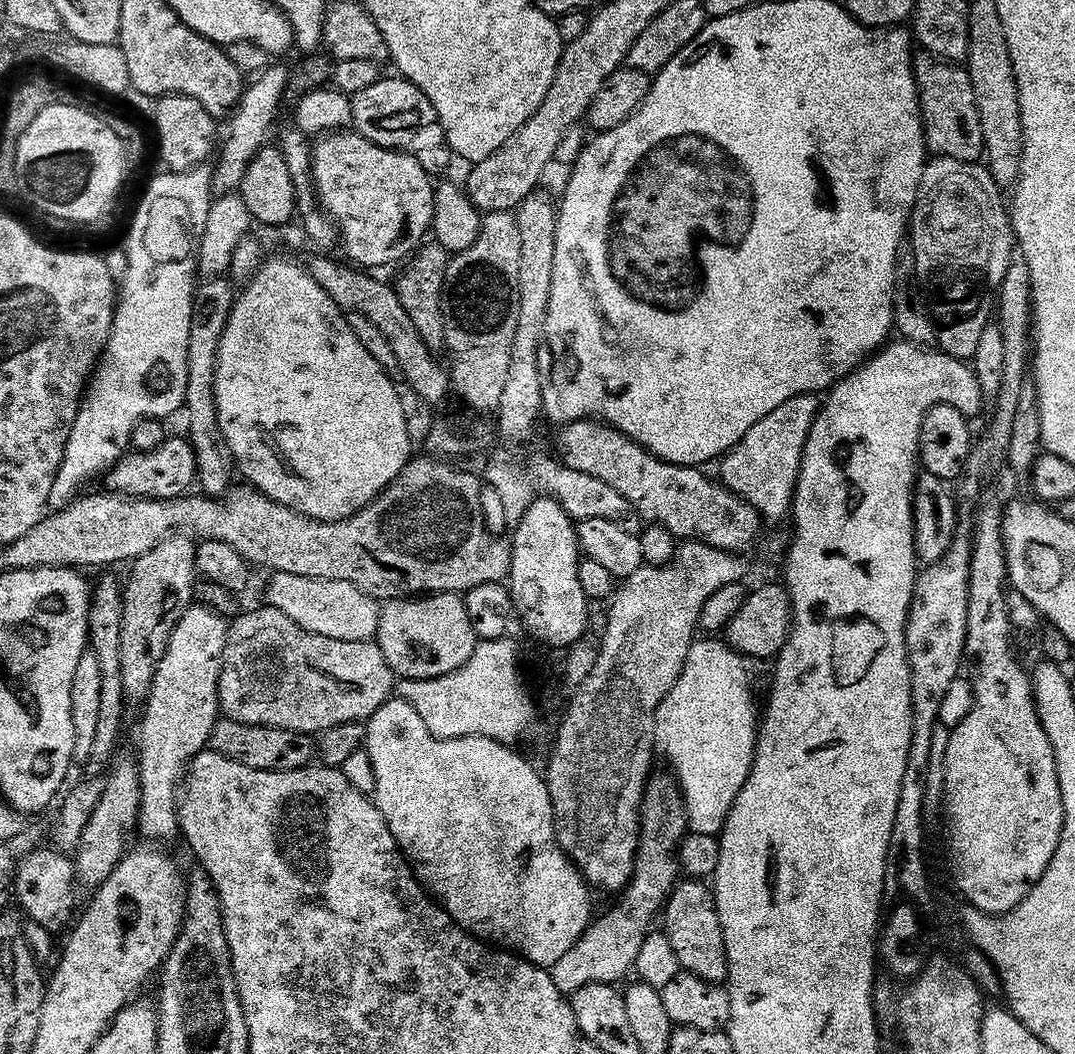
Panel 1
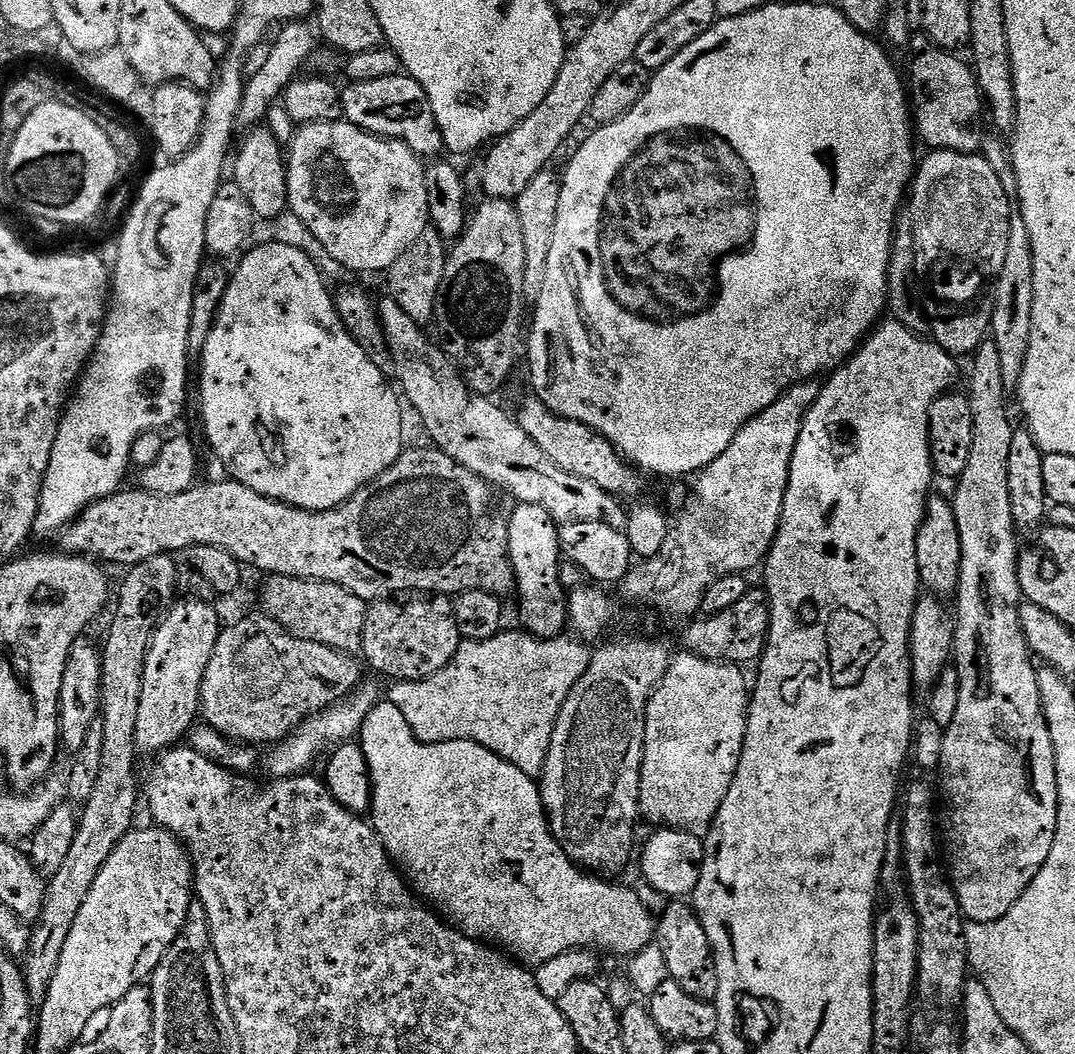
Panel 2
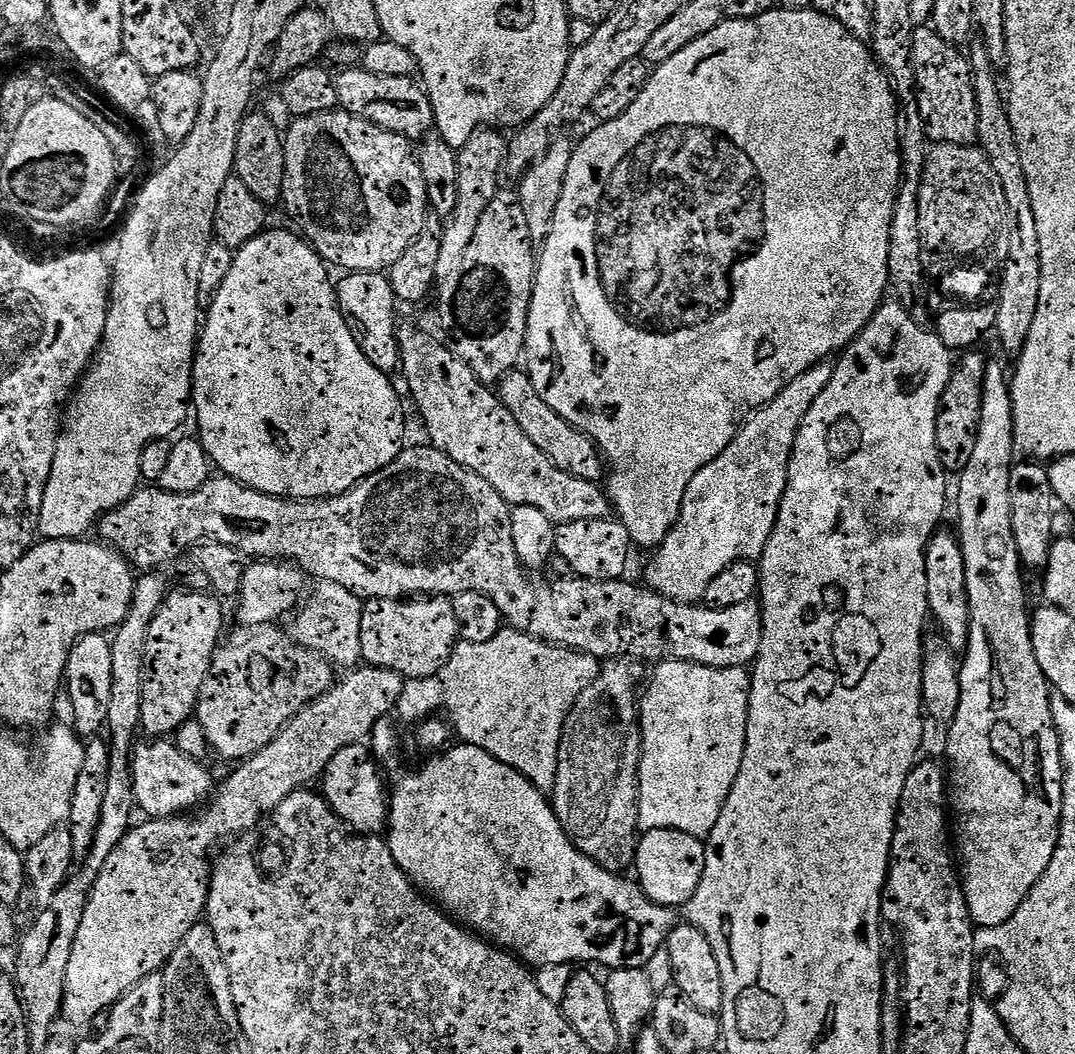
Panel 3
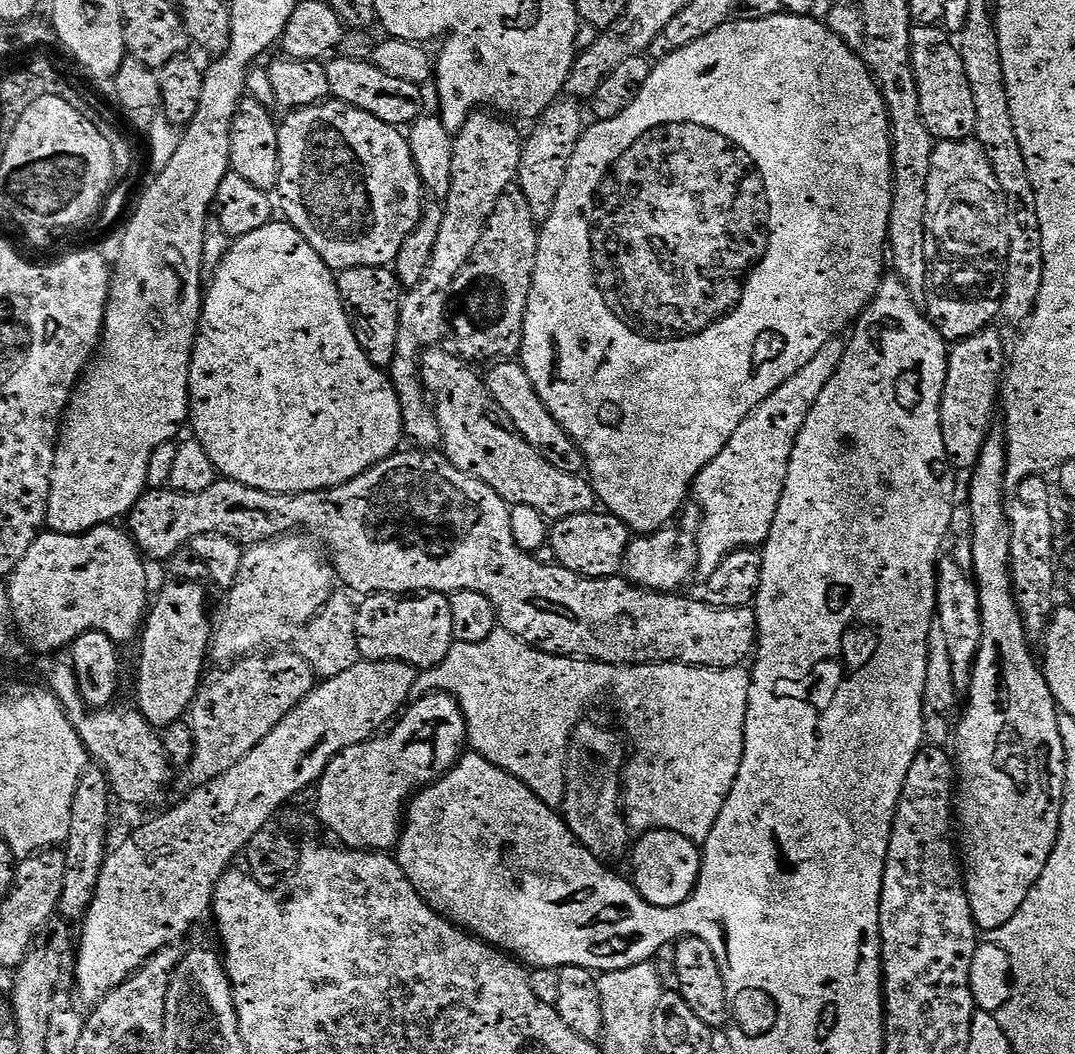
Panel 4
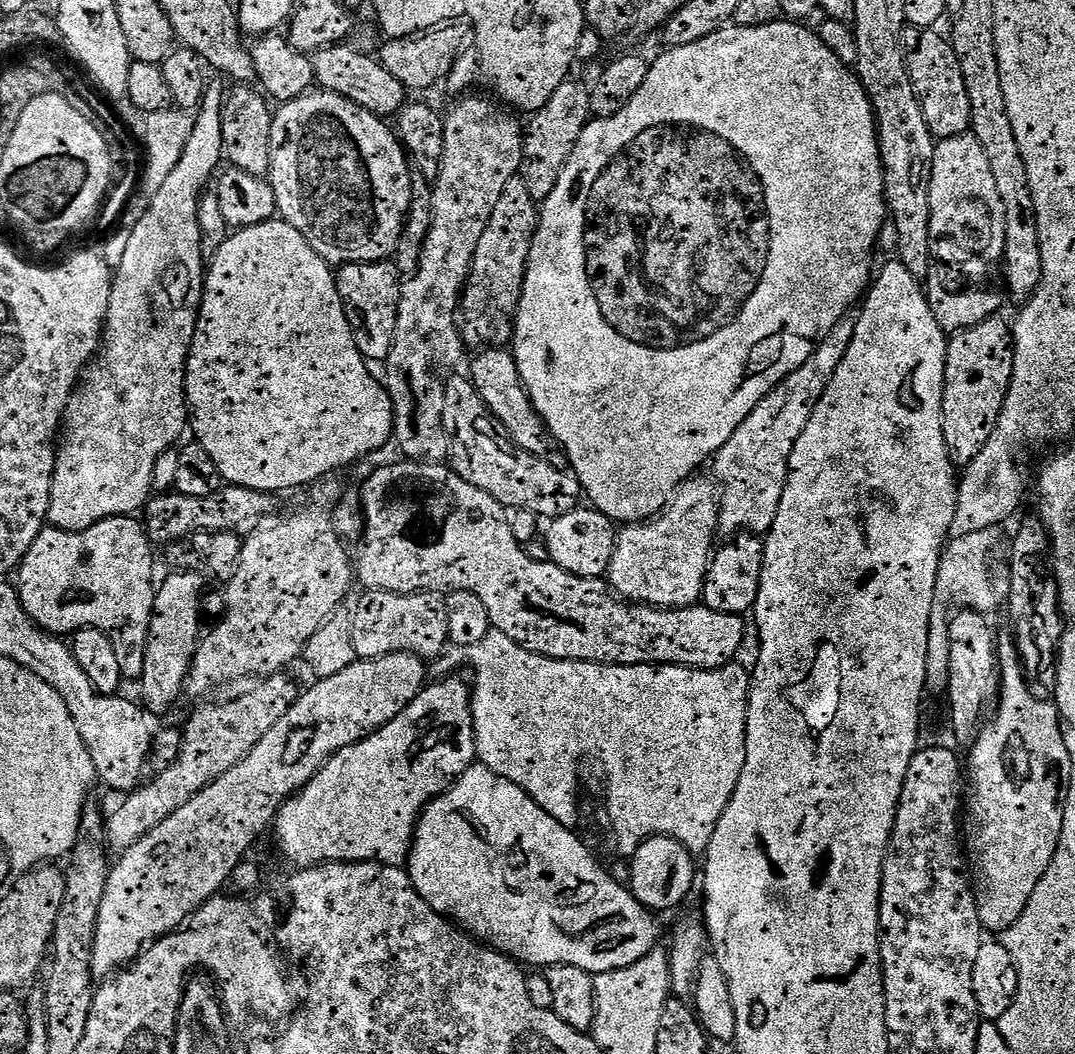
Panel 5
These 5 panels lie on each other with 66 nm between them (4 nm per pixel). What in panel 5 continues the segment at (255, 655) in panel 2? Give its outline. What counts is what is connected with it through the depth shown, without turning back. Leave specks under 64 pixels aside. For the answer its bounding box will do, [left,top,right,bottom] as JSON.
[107,674,301,854]

